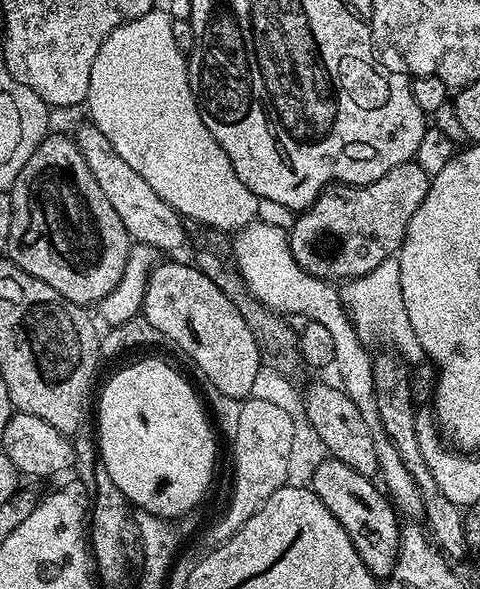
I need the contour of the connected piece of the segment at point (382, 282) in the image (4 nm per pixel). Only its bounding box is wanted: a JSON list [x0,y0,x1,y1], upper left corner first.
[339,257,422,365]

